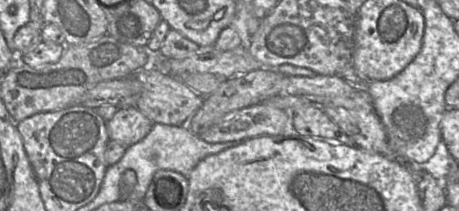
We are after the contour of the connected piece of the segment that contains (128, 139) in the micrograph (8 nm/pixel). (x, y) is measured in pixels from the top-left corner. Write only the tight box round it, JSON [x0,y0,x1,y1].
[106,107,152,146]

